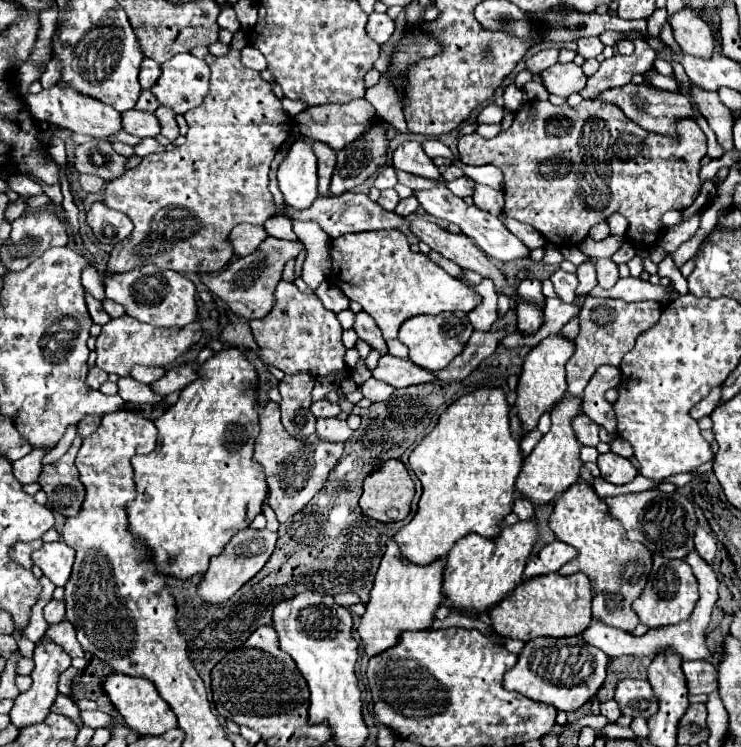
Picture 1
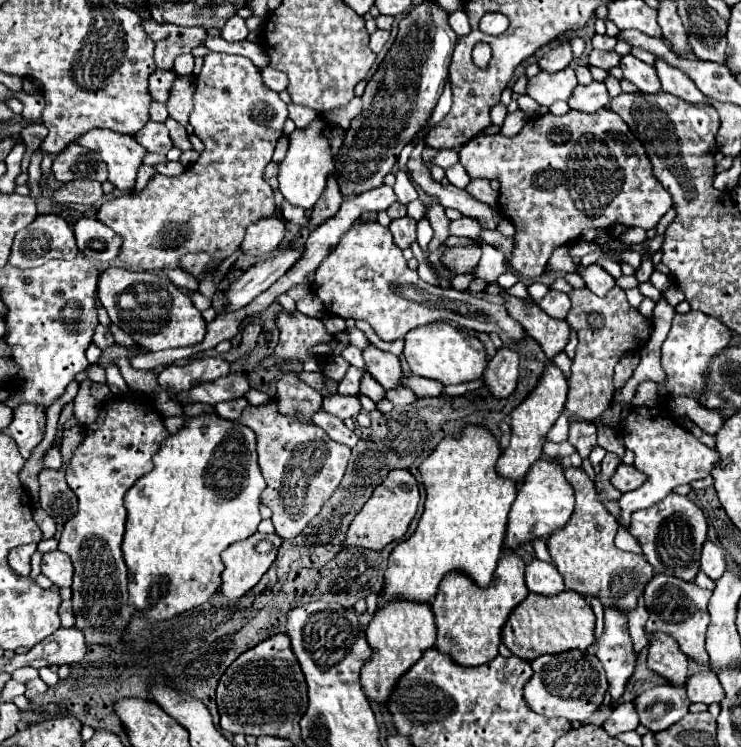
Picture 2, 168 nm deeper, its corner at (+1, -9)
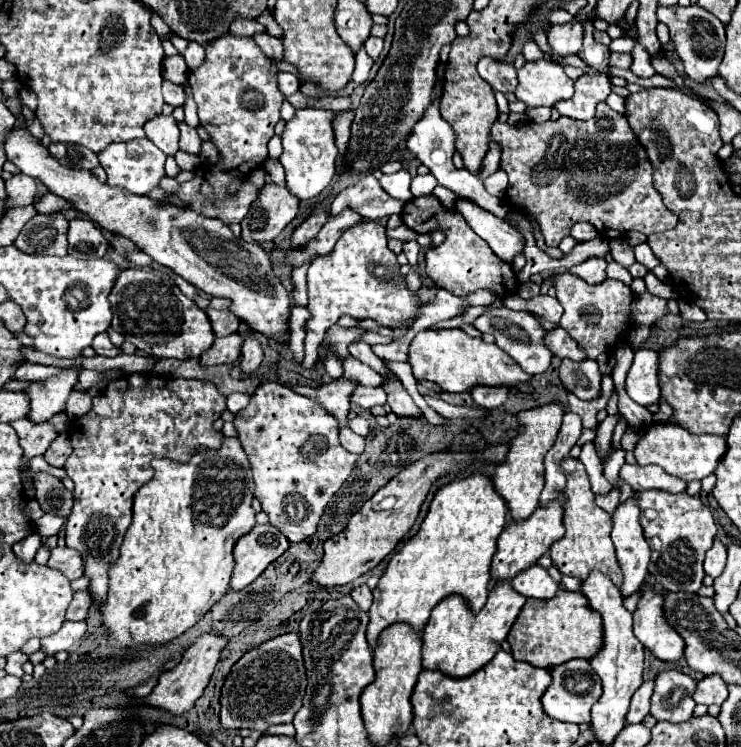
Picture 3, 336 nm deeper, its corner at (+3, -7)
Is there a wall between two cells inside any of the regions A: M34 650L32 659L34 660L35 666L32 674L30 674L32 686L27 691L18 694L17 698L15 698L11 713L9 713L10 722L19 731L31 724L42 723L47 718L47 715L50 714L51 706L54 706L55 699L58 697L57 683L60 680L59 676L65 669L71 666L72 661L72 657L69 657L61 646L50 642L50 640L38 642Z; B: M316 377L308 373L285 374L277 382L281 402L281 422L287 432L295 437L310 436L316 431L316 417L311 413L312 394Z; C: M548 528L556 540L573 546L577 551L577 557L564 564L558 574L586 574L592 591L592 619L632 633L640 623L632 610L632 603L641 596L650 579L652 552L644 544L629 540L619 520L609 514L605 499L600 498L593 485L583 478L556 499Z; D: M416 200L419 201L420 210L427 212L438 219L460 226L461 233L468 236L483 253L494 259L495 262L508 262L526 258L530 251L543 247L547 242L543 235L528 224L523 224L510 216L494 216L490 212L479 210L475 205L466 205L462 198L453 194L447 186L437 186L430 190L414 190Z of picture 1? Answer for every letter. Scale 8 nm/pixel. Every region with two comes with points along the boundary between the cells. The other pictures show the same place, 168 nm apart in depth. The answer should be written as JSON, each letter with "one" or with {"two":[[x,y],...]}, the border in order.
{"A":"one","B":"one","C":"one","D":{"two":[[500,217],[504,225],[530,250]]}}

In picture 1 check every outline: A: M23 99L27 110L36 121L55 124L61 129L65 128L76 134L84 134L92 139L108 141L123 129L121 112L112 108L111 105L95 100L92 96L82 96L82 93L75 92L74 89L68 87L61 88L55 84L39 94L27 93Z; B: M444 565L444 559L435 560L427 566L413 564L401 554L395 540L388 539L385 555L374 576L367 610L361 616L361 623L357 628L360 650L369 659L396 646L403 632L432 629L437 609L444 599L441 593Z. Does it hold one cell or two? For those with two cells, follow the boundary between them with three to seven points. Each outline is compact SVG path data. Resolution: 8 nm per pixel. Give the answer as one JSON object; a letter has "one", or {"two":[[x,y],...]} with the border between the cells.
{"A":"one","B":"one"}

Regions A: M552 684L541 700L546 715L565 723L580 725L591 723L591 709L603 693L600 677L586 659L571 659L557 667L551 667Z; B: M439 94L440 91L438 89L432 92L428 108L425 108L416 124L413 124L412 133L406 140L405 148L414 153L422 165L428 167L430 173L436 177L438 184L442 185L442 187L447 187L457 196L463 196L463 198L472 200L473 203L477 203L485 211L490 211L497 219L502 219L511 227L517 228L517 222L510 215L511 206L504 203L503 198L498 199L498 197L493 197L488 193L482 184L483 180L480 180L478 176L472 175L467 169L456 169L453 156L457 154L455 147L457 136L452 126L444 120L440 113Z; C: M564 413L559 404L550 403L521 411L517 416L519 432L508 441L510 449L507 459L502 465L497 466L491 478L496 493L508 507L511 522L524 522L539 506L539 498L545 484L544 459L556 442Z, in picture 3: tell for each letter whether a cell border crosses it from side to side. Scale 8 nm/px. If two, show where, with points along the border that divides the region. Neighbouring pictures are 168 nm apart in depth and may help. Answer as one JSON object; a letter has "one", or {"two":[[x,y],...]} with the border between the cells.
{"A":"one","B":"one","C":"one"}

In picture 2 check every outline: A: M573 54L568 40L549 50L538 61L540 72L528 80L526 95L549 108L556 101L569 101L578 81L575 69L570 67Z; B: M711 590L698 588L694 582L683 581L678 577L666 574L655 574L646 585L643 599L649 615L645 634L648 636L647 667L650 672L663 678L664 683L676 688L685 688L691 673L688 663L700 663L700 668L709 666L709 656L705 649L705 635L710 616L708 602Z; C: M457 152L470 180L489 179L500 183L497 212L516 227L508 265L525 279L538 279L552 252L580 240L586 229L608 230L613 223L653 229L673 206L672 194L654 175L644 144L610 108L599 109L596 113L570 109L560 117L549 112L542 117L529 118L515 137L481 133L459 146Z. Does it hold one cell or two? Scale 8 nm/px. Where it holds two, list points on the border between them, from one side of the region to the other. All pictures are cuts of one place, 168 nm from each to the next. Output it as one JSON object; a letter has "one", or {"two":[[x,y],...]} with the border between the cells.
{"A":{"two":[[569,66],[550,73],[540,70]]},"B":{"two":[[648,637],[653,633],[666,633],[676,641],[678,647],[690,661]]},"C":"one"}

